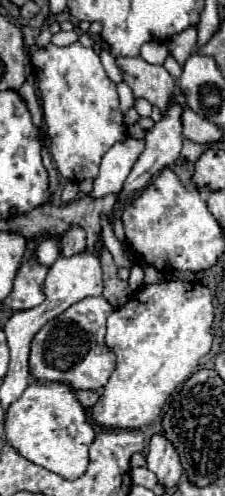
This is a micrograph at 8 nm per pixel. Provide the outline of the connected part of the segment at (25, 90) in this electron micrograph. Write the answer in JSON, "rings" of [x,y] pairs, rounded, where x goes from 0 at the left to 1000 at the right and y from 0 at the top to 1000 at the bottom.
{"rings":[[[116,165],[116,169],[80,181],[80,190],[116,202],[116,210],[124,210],[124,218],[133,218],[142,234],[151,234],[151,250],[169,250],[169,254],[187,258],[187,218],[178,218],[178,210],[169,210],[169,198],[160,198],[160,185],[151,185],[151,173]]]}

